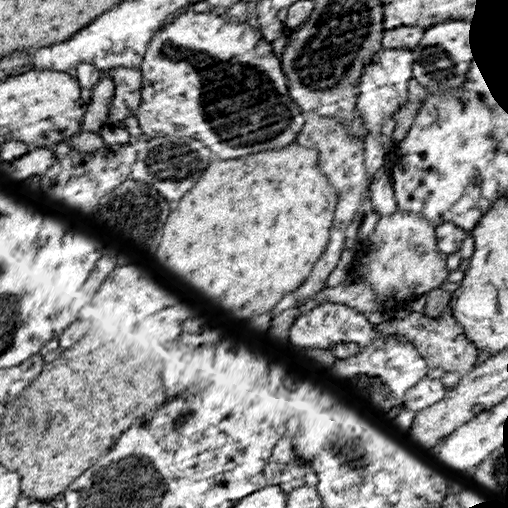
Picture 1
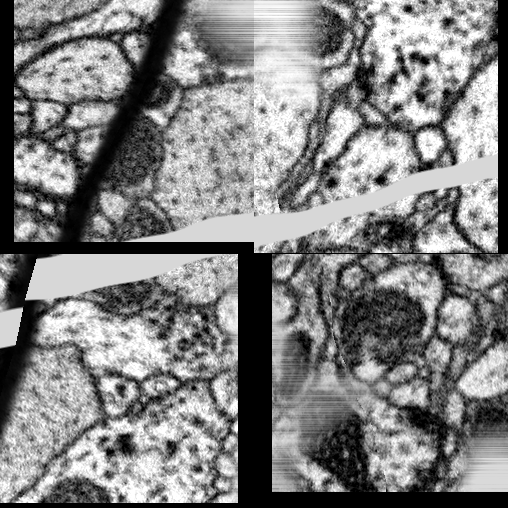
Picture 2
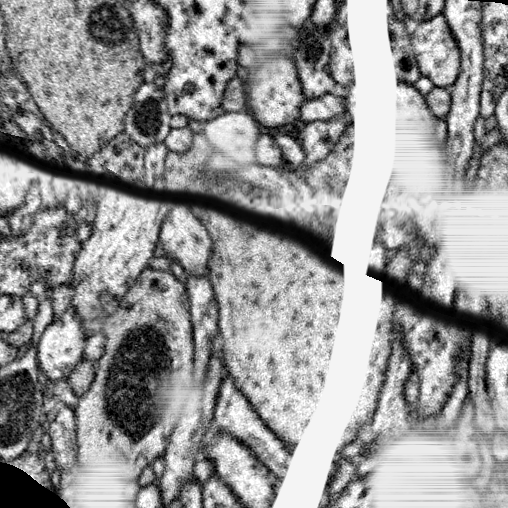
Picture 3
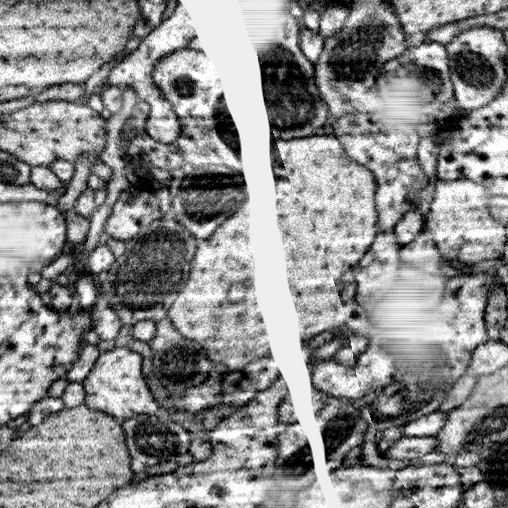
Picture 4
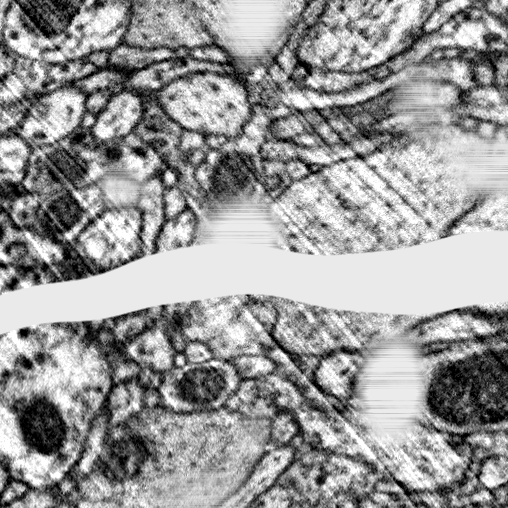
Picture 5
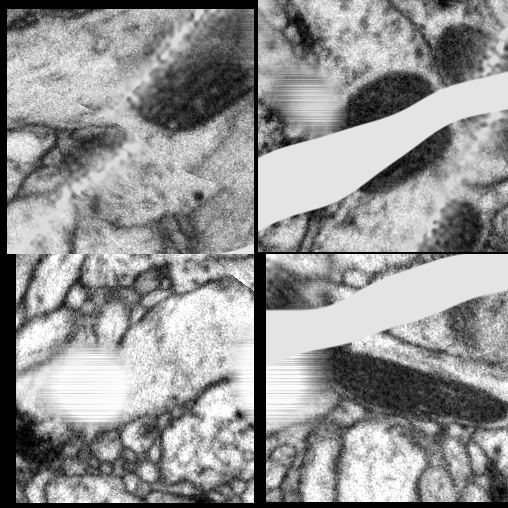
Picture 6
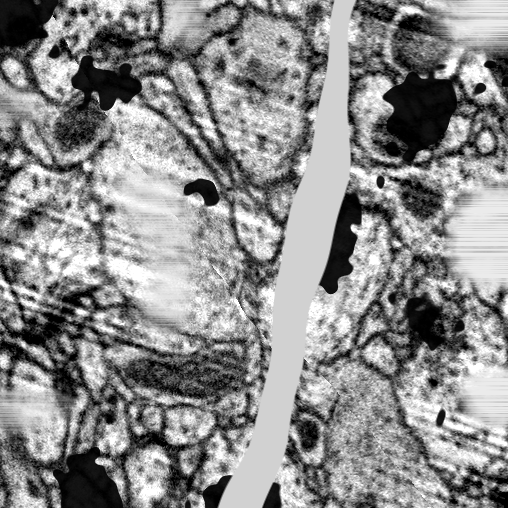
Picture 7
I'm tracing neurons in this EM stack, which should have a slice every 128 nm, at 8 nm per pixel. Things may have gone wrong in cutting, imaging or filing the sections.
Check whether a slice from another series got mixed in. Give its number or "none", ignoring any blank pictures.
6

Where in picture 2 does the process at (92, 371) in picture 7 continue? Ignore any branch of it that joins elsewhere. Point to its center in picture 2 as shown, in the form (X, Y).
(84, 114)

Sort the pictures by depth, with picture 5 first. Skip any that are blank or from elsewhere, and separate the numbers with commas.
5, 3, 7, 2, 1, 4

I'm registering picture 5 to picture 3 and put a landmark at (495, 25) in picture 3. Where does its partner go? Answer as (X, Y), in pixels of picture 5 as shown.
(2, 87)

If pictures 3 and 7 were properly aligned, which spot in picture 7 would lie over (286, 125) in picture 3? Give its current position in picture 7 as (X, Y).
(140, 445)

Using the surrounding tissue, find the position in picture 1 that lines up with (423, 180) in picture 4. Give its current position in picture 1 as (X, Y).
(368, 202)

